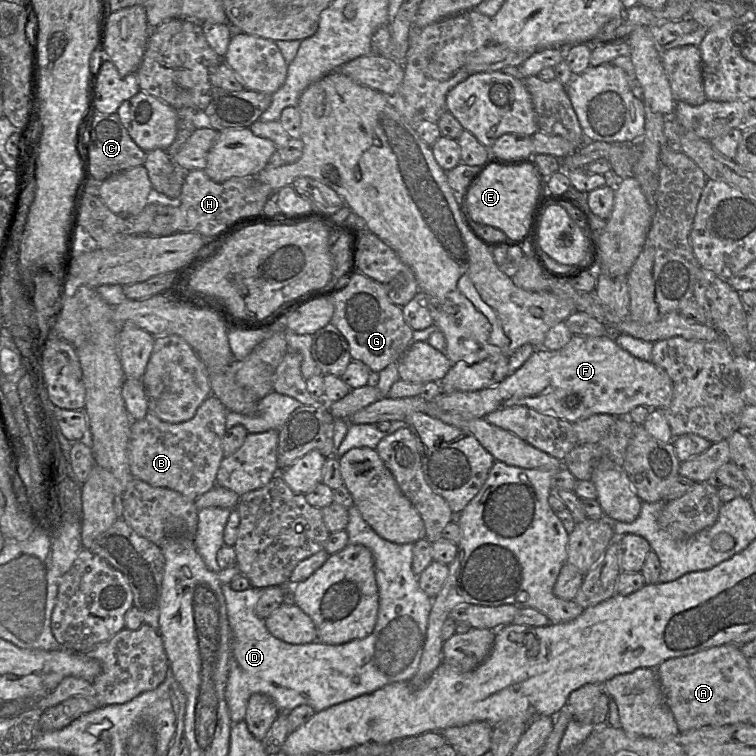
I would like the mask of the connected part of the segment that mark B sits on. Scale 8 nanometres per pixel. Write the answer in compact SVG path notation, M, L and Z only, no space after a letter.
M210 395L197 409L194 417L181 423L168 423L153 413L131 426L129 463L134 478L153 487L181 493L195 501L216 486L216 476L224 459L222 439L229 411L215 396Z

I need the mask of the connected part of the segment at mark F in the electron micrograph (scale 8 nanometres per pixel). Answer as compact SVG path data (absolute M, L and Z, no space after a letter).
M611 334L601 336L601 337L587 337L587 336L579 336L573 335L571 340L561 349L550 351L545 348L536 348L535 351L530 355L530 357L513 373L508 375L503 381L489 388L485 388L482 390L477 390L473 392L453 392L453 393L441 393L438 397L433 400L424 400L420 396L417 397L407 397L401 399L393 399L390 397L383 397L380 400L368 405L367 407L361 409L356 412L349 418L350 424L377 424L382 421L404 421L406 416L420 412L431 417L438 417L440 414L444 413L457 413L461 415L465 419L475 419L475 418L485 418L489 413L505 409L513 406L526 406L528 408L534 409L541 413L552 413L560 419L566 420L570 423L577 422L579 420L585 419L591 415L595 414L608 414L616 417L628 417L629 412L634 409L636 406L645 406L650 409L664 409L668 407L671 403L673 396L673 386L672 381L665 370L656 366L651 361L640 360L631 354L629 354L626 350L622 349L616 342L614 337Z

